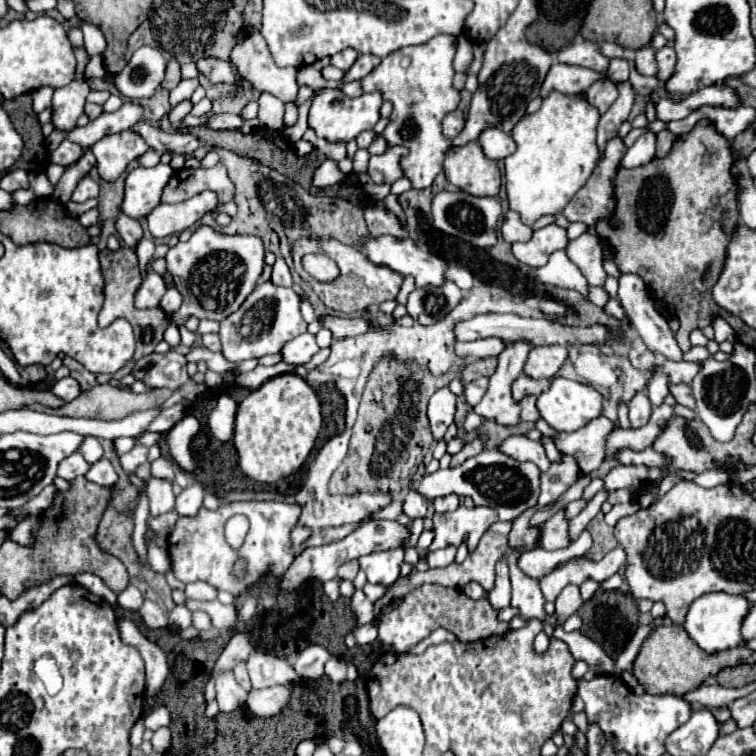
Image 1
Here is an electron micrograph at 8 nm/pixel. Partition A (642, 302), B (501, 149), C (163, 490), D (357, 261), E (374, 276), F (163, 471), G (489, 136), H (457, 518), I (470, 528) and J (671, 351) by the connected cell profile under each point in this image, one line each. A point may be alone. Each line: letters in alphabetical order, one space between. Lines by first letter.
A J
B G
C
D E
F
H I

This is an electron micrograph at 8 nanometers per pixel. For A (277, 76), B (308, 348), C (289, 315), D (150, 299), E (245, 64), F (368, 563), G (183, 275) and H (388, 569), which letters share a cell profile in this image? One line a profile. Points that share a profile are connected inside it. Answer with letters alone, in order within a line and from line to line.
A E
B
C
D
F H
G

